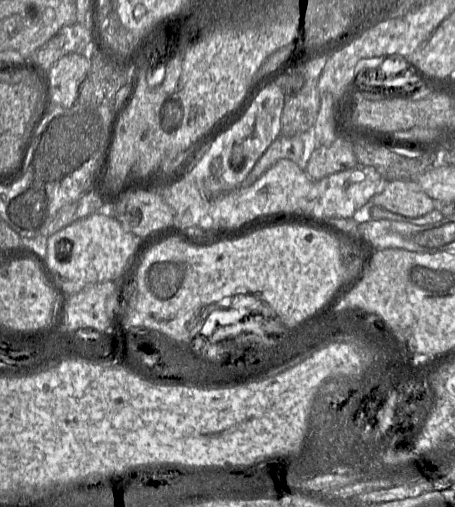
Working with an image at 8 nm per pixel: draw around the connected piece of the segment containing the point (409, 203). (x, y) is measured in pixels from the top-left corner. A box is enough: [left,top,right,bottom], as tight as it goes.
[371,181,435,218]

